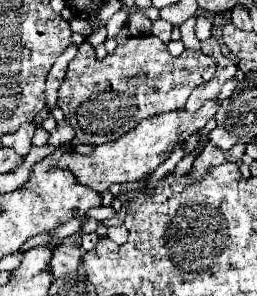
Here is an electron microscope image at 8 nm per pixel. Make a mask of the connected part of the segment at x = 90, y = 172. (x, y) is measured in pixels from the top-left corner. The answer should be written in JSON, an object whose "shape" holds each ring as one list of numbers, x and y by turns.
{"shape":[[216,99,206,101,198,113,186,113,186,111,172,111,172,113,162,113,158,117,150,117,142,121,134,131,126,133,124,137,98,145,90,155,80,155,76,151,62,153,62,157,56,161,56,167,72,171,72,175,86,187,94,189,96,193,104,193,112,185,122,185,122,183,140,183,146,181,148,175,164,163,170,153,176,149,178,143,186,141,192,133,202,129,210,117,214,117,218,109]]}

